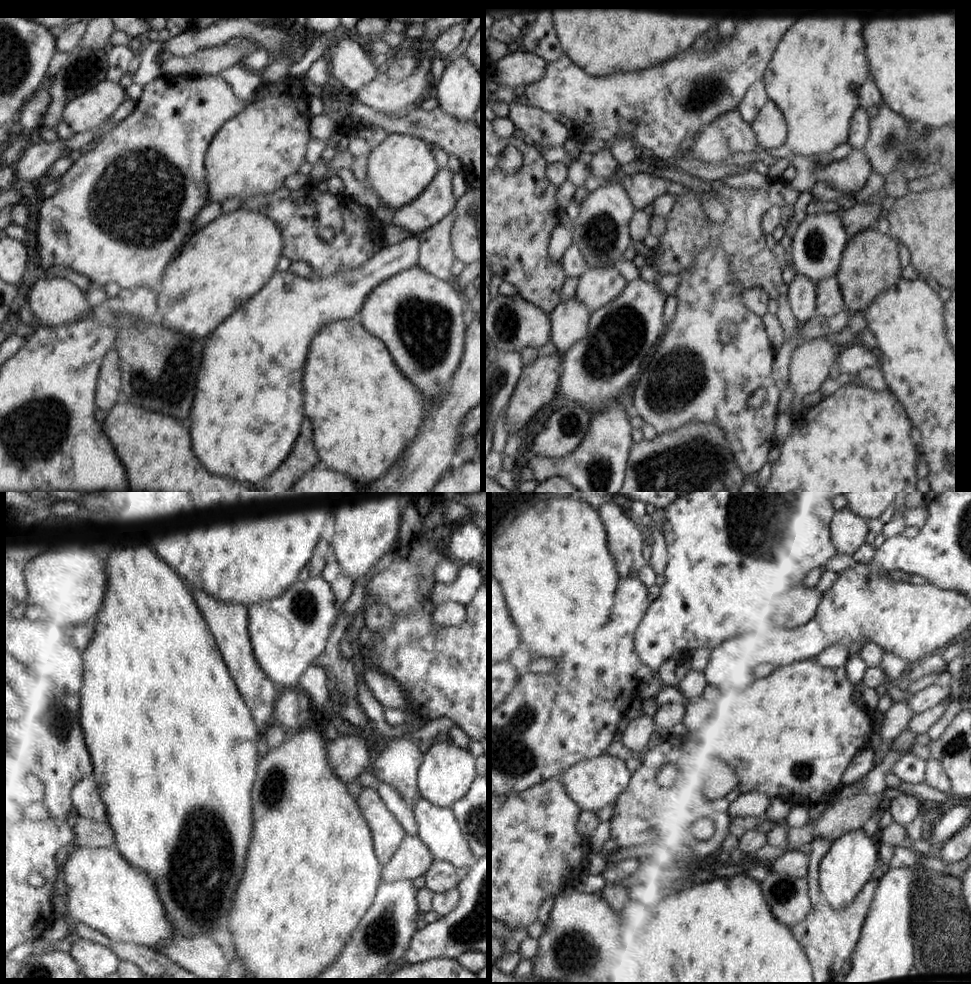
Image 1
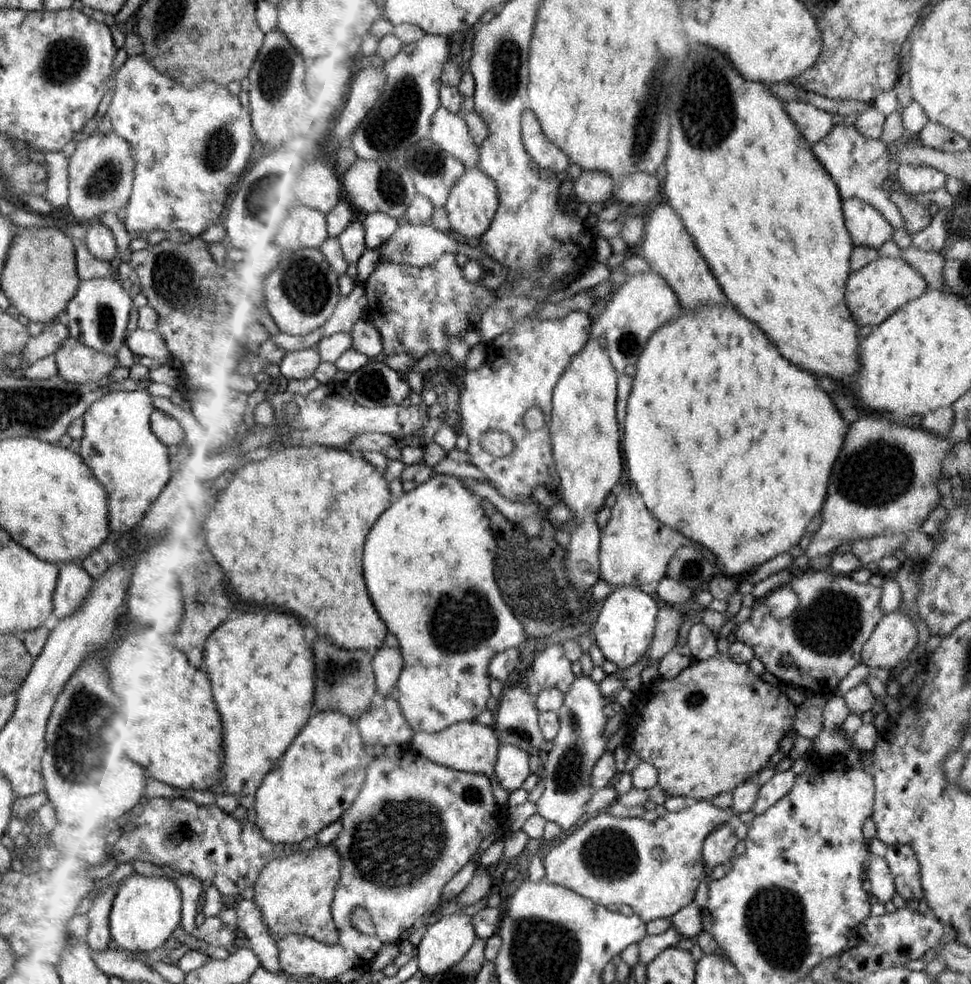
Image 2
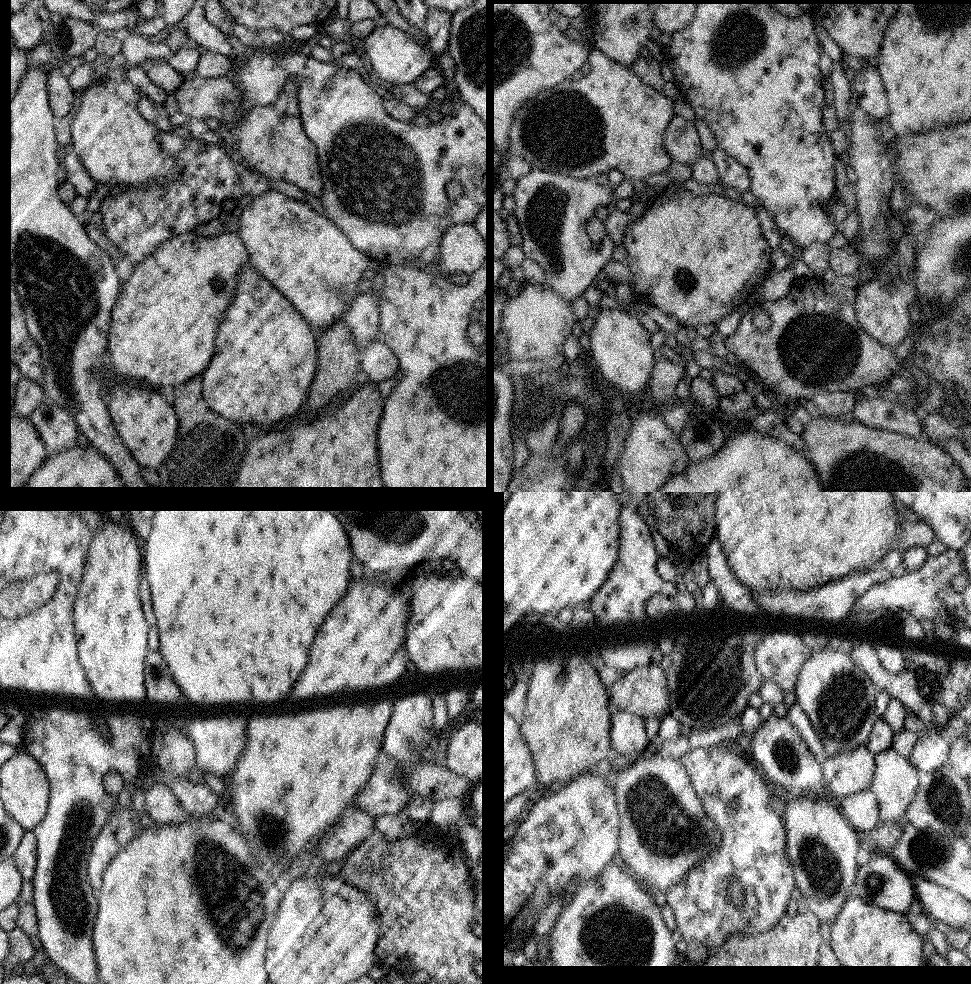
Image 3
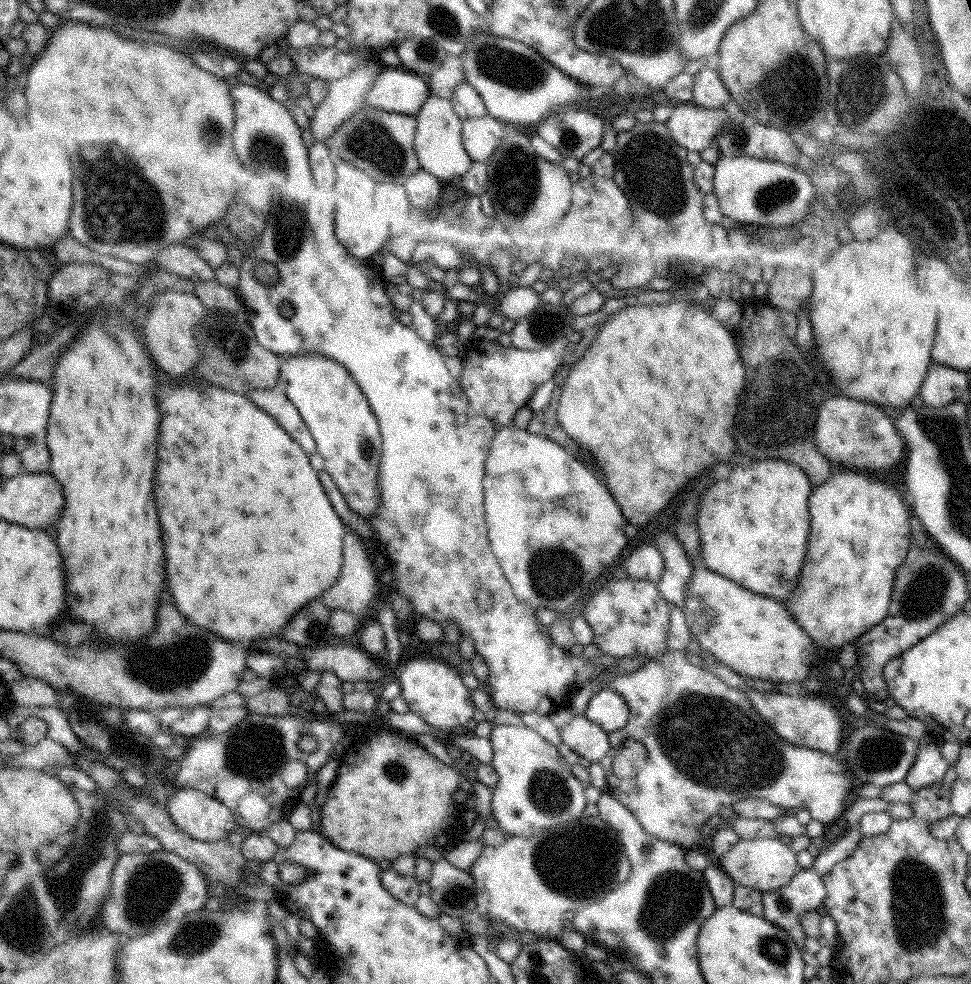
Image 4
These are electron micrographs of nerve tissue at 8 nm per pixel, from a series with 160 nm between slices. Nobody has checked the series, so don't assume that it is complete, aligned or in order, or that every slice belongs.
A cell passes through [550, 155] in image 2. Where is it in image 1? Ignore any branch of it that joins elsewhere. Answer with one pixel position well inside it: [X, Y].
[386, 832]

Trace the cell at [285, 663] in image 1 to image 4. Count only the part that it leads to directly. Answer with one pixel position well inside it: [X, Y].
[281, 410]

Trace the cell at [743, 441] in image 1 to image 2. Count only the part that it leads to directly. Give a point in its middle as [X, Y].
[190, 144]

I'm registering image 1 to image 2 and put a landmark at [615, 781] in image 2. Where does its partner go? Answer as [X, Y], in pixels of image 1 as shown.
[887, 701]

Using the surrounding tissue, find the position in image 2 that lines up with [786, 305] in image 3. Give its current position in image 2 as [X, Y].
[797, 661]

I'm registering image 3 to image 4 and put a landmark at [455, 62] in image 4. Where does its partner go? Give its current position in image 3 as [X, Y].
[850, 871]

